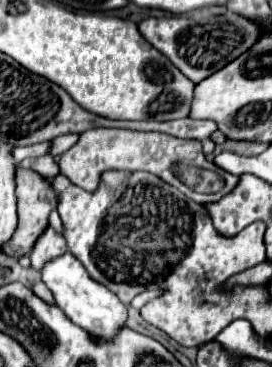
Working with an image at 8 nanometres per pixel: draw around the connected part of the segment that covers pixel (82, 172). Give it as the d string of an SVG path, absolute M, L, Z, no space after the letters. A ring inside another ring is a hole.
M89 129L81 133L79 141L59 159L59 171L69 177L75 185L87 191L95 191L101 173L109 169L149 171L201 205L217 203L219 199L229 195L239 183L237 175L231 175L215 163L207 161L199 141L177 139L165 133L143 133L129 129Z

